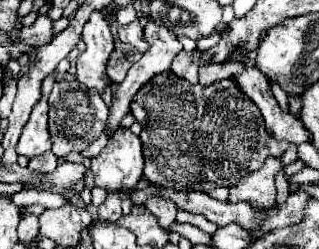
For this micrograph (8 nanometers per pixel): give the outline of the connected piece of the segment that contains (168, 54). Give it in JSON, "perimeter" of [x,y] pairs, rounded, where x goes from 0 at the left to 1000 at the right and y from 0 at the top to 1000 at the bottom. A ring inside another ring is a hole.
{"perimeter":[[[476,80],[458,96],[458,112],[451,112],[451,153],[458,153],[458,169],[470,177],[464,185],[464,201],[445,217],[445,233],[401,281],[401,297],[395,297],[395,321],[370,345],[370,369],[364,369],[364,386],[357,386],[357,410],[351,410],[351,434],[345,434],[345,466],[339,466],[339,506],[332,506],[332,522],[326,522],[326,538],[301,562],[301,570],[288,570],[276,594],[270,594],[270,610],[257,610],[263,627],[276,627],[276,635],[295,635],[326,586],[332,586],[332,570],[339,570],[339,546],[332,546],[332,530],[345,522],[345,530],[357,530],[364,514],[370,514],[370,498],[376,498],[376,482],[389,474],[389,458],[401,458],[408,450],[408,410],[414,410],[414,394],[420,394],[420,378],[433,369],[433,353],[445,345],[445,337],[458,337],[483,297],[502,297],[502,289],[514,289],[514,281],[527,281],[533,273],[533,249],[545,241],[545,225],[552,217],[564,217],[571,209],[571,177],[564,177],[564,161],[558,161],[558,145],[545,137],[545,129],[533,129],[533,120],[520,120],[514,104],[489,104]]]}

